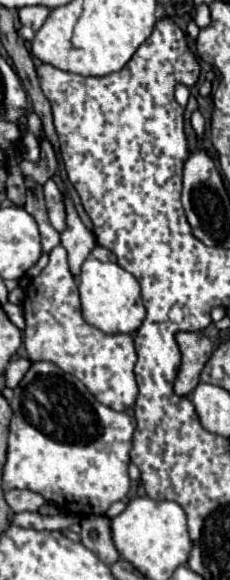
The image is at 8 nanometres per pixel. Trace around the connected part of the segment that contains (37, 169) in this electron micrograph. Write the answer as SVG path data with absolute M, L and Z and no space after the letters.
M44 139L40 143L40 163L32 163L30 167L22 167L22 175L30 175L36 183L44 185L48 179L54 177L56 169L58 169L58 163L56 163L56 157L54 157L54 151L52 151L52 145L48 139Z

